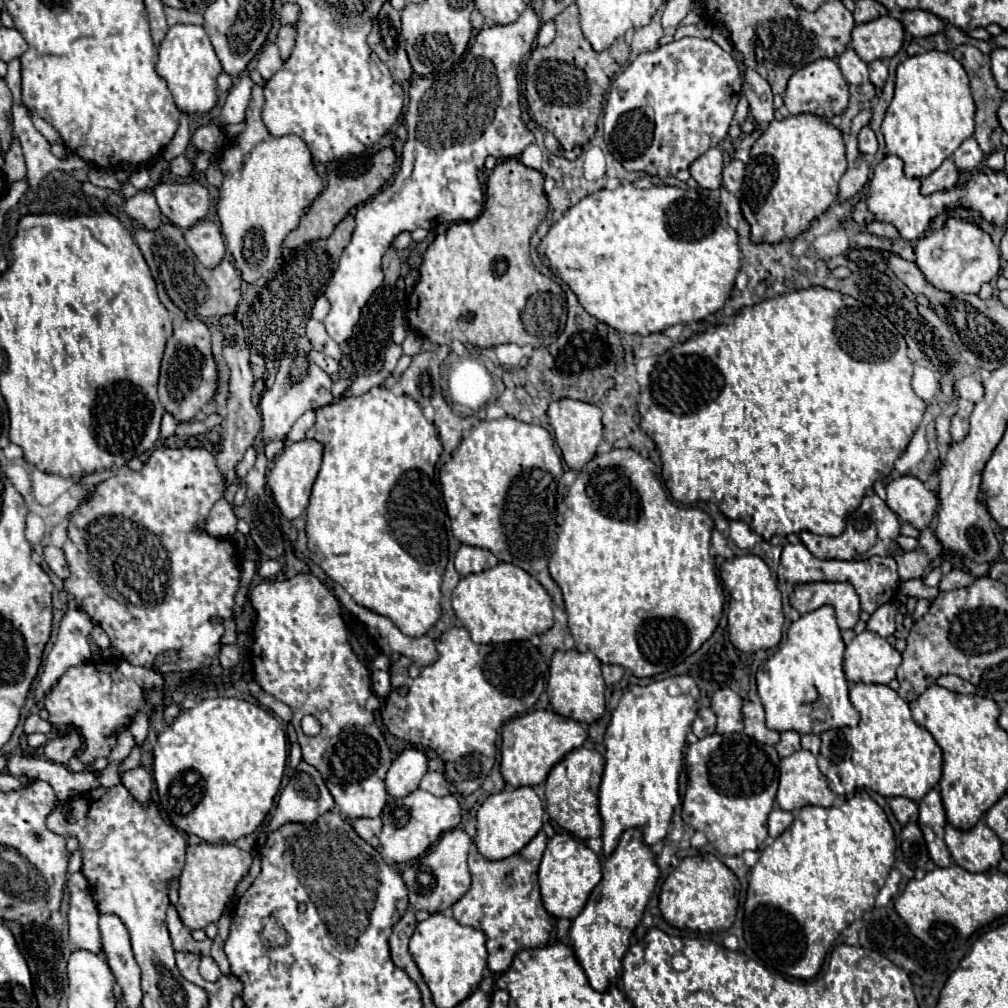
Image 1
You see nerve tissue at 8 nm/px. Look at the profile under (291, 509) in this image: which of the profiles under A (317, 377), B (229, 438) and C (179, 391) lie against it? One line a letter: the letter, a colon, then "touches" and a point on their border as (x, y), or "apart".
A: touches (281, 451)
B: apart
C: apart

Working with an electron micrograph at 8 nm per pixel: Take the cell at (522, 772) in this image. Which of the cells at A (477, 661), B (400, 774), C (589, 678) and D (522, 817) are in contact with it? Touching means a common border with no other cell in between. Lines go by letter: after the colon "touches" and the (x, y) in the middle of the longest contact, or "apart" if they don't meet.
A: touches (514, 716)
B: apart
C: touches (566, 716)
D: touches (521, 786)

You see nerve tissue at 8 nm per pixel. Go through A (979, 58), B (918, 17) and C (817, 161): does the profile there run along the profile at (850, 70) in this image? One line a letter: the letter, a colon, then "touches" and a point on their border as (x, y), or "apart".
A: apart
B: apart
C: apart

